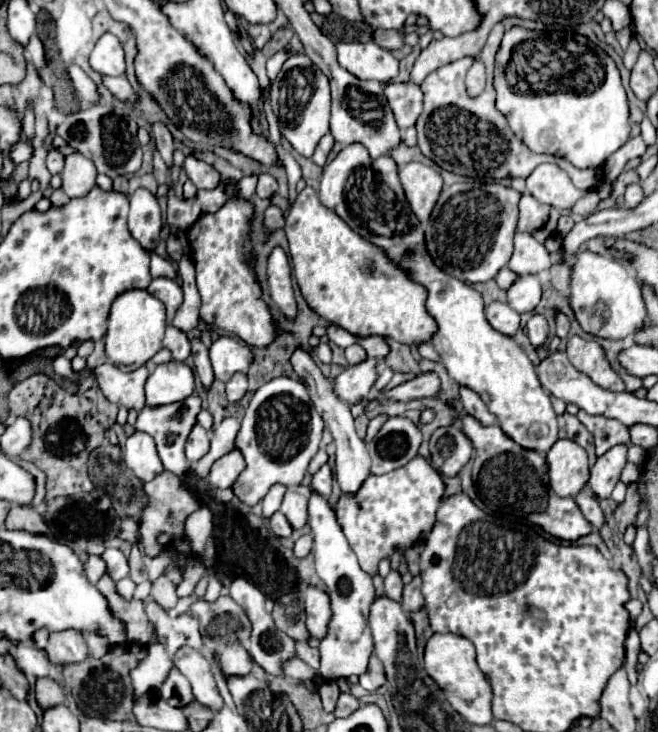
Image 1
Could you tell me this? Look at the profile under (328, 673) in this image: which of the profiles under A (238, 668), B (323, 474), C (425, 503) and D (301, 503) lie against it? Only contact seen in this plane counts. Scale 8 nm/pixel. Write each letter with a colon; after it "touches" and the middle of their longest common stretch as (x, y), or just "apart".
A: apart
B: touches (320, 493)
C: touches (349, 544)
D: touches (307, 511)

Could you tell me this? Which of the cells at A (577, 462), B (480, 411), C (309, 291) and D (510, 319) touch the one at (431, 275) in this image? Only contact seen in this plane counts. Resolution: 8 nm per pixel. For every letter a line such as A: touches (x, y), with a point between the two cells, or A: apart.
A: touches (551, 447)
B: touches (483, 402)
C: touches (386, 256)
D: touches (491, 325)

